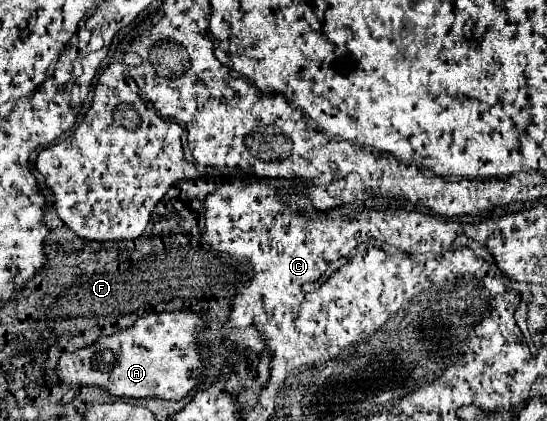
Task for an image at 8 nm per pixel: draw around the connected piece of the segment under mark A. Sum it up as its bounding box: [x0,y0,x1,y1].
[56,313,204,399]

